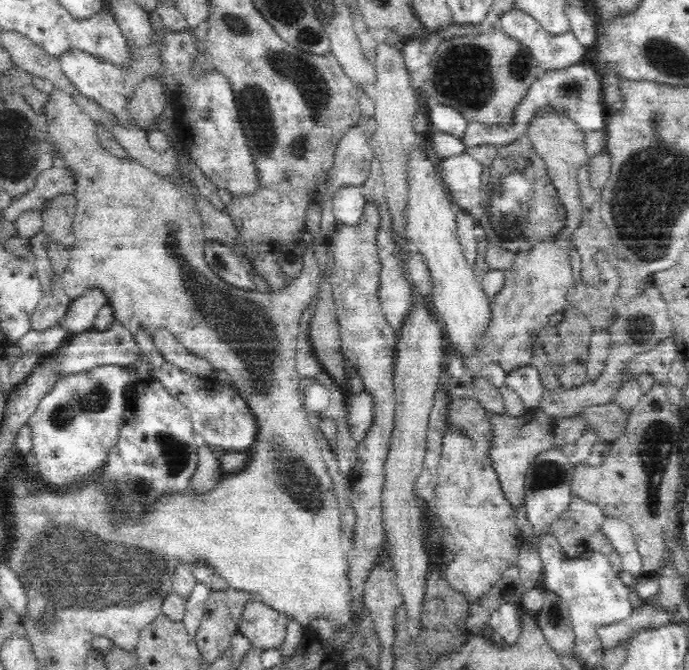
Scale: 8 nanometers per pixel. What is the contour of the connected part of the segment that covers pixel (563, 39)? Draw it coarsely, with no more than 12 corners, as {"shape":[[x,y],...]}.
{"shape":[[527,11],[500,12],[501,28],[521,38],[541,68],[583,61],[574,31],[548,34]]}

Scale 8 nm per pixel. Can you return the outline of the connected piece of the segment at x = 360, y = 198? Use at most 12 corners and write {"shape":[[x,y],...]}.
{"shape":[[360,185],[340,187],[330,196],[338,225],[355,227],[366,208]]}

